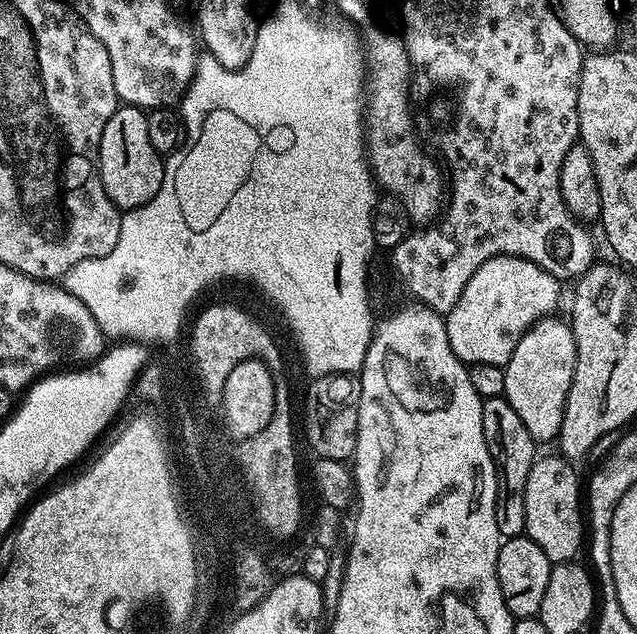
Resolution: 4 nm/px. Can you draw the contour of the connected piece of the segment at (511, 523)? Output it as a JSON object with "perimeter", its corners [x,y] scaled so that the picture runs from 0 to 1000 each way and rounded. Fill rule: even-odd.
{"perimeter":[[[793,623],[766,625],[757,632],[757,664],[760,666],[760,697],[766,697],[769,721],[782,749],[779,779],[779,830],[790,849],[818,845],[826,836],[823,817],[823,767],[829,760],[829,741],[835,741],[841,724],[841,696],[816,666],[816,653],[804,647]]]}

